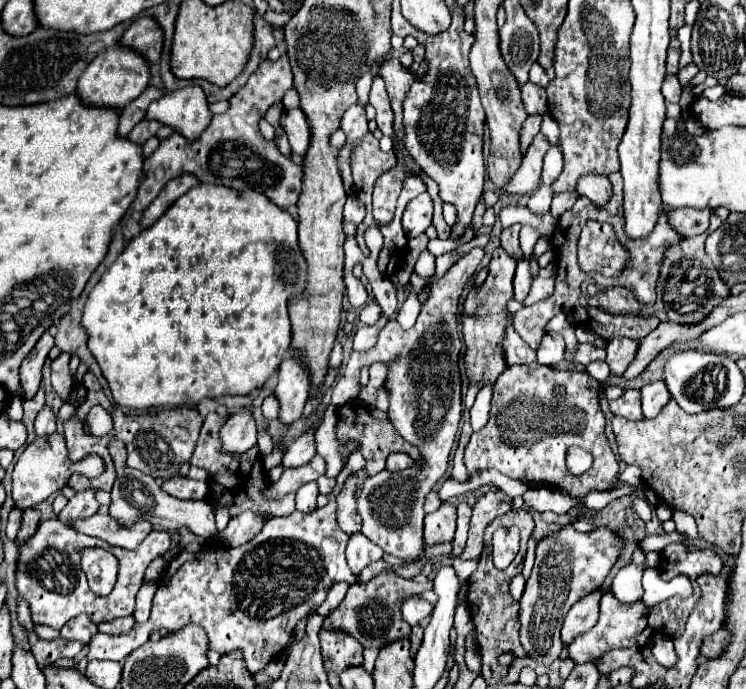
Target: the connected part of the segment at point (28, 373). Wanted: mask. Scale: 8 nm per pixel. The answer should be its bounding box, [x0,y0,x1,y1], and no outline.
[21,332,53,400]

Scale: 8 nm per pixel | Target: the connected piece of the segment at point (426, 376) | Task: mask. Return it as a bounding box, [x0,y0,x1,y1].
[331,248,481,562]

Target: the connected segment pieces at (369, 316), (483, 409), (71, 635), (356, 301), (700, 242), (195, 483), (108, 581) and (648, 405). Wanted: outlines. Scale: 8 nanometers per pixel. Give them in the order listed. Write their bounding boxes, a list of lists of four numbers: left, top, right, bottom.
[[359,301,381,326],[470,383,493,432],[61,614,97,644],[345,272,367,308],[651,214,729,326],[161,476,205,500],[81,548,117,596],[641,380,669,418]]

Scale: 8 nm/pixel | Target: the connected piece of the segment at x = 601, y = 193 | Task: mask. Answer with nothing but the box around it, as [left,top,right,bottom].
[577,174,609,204]

